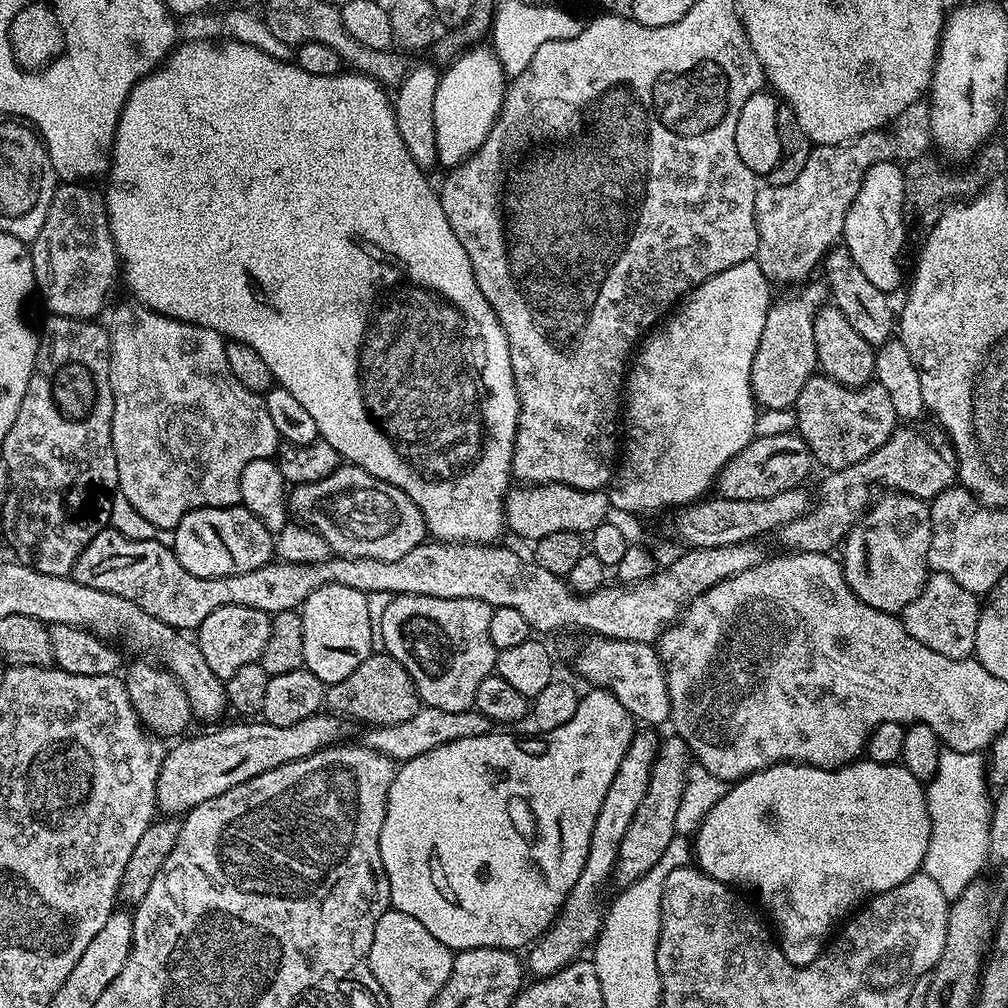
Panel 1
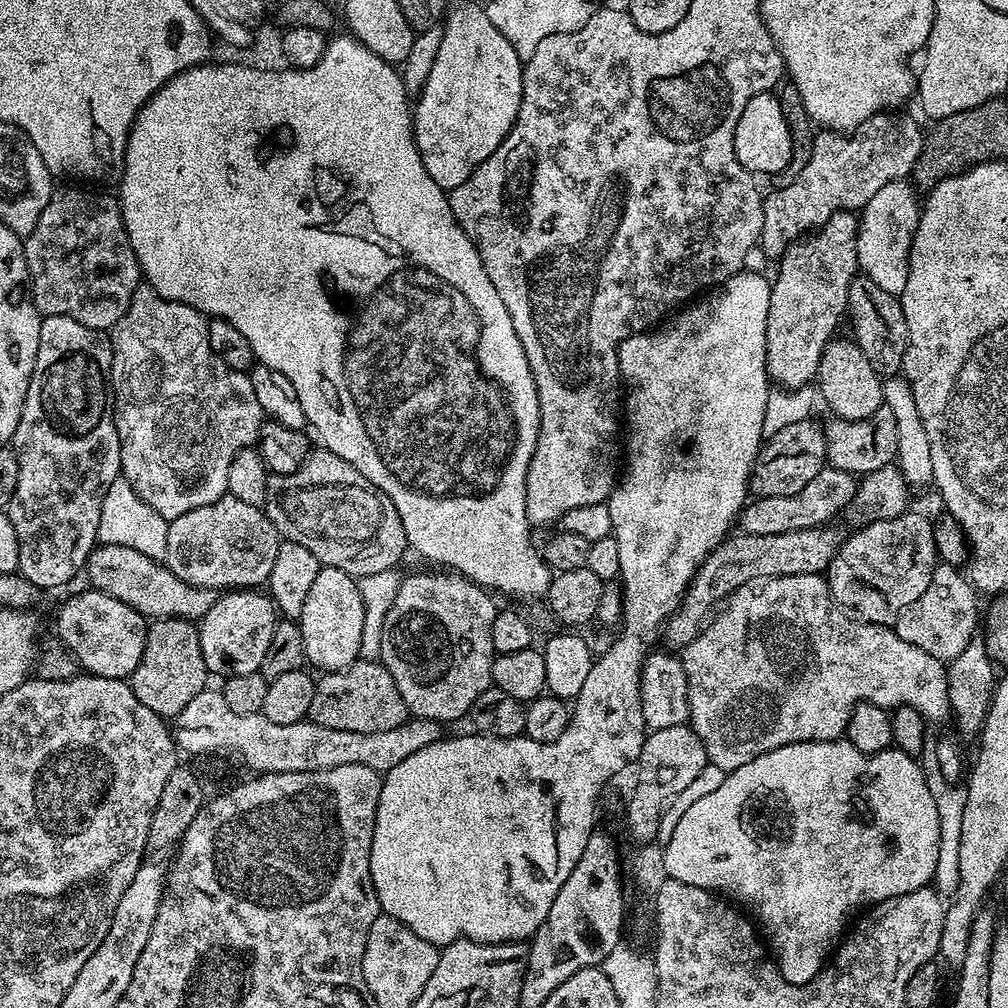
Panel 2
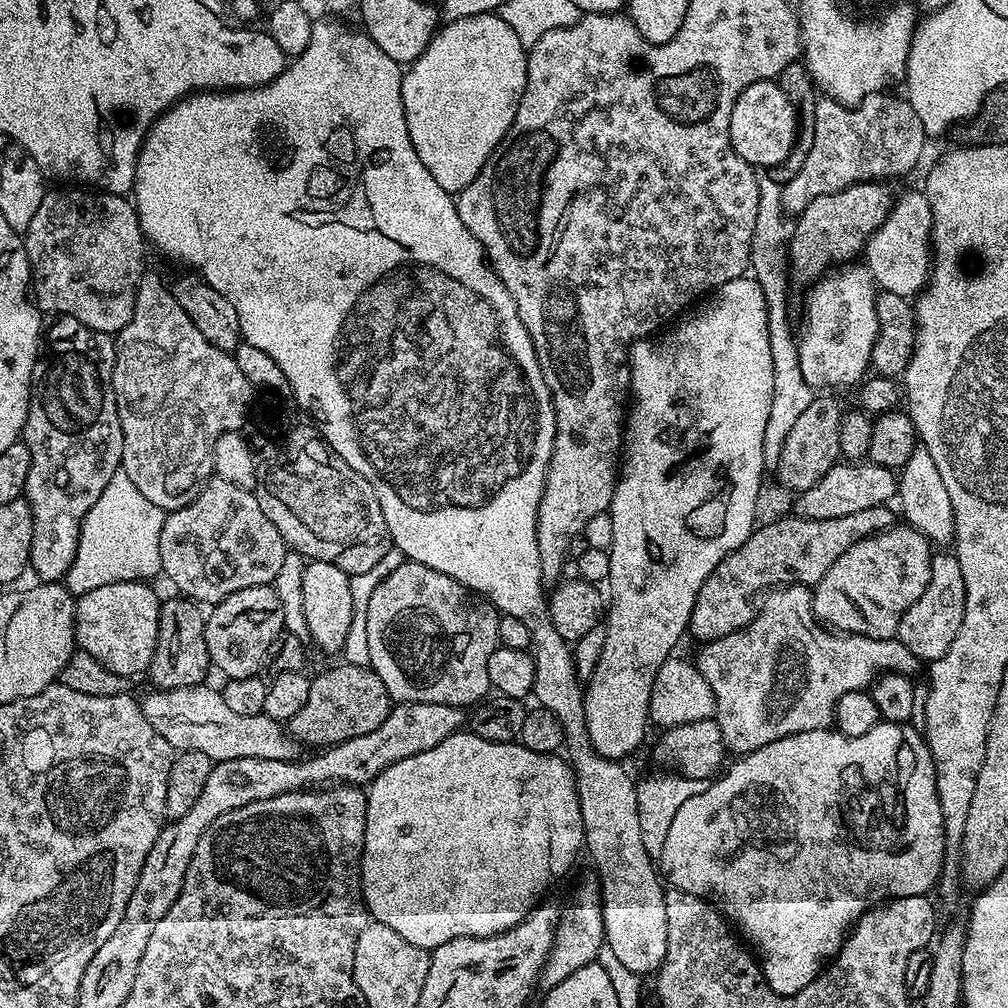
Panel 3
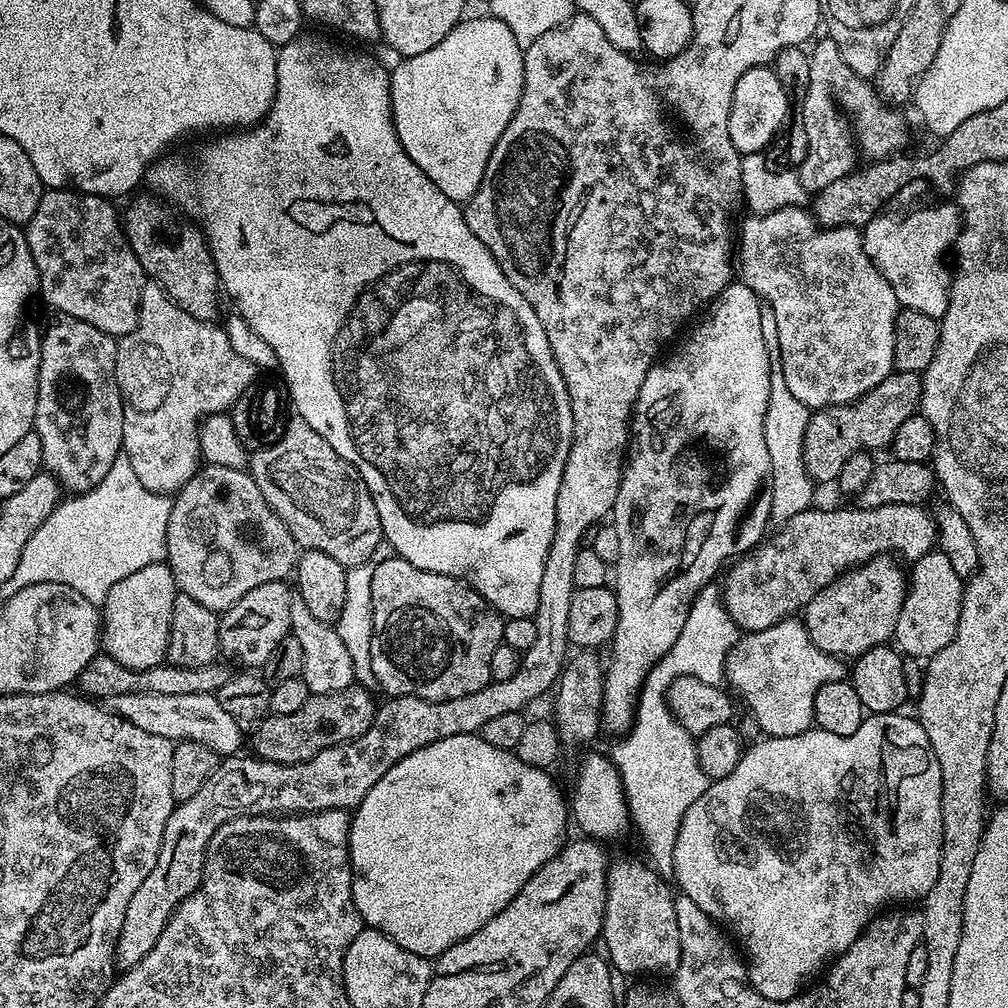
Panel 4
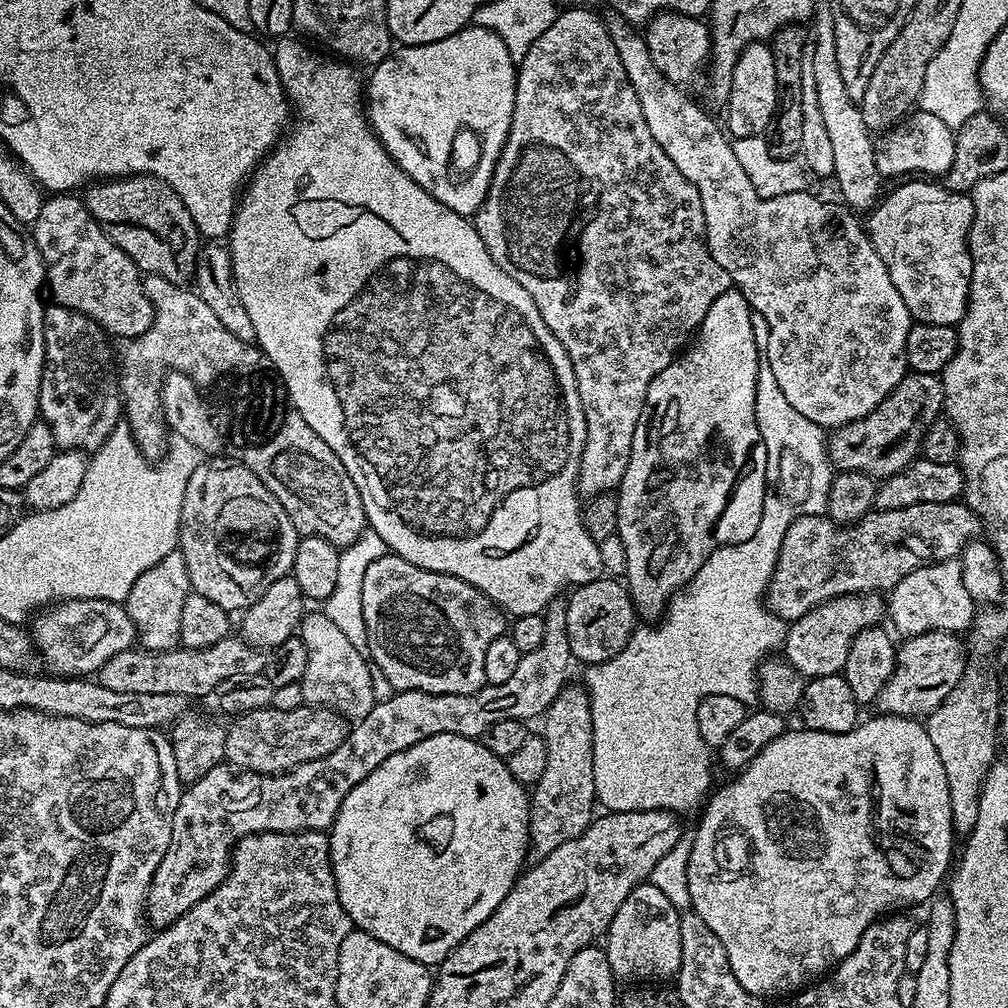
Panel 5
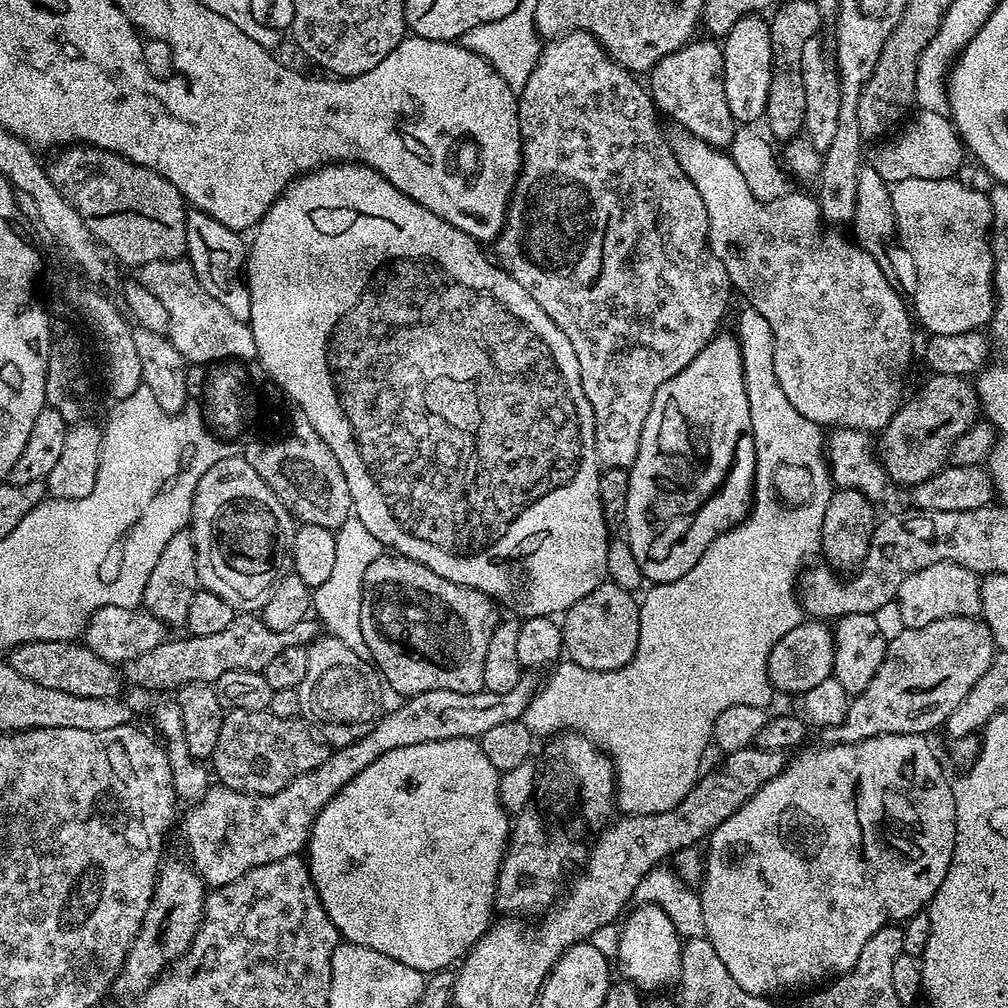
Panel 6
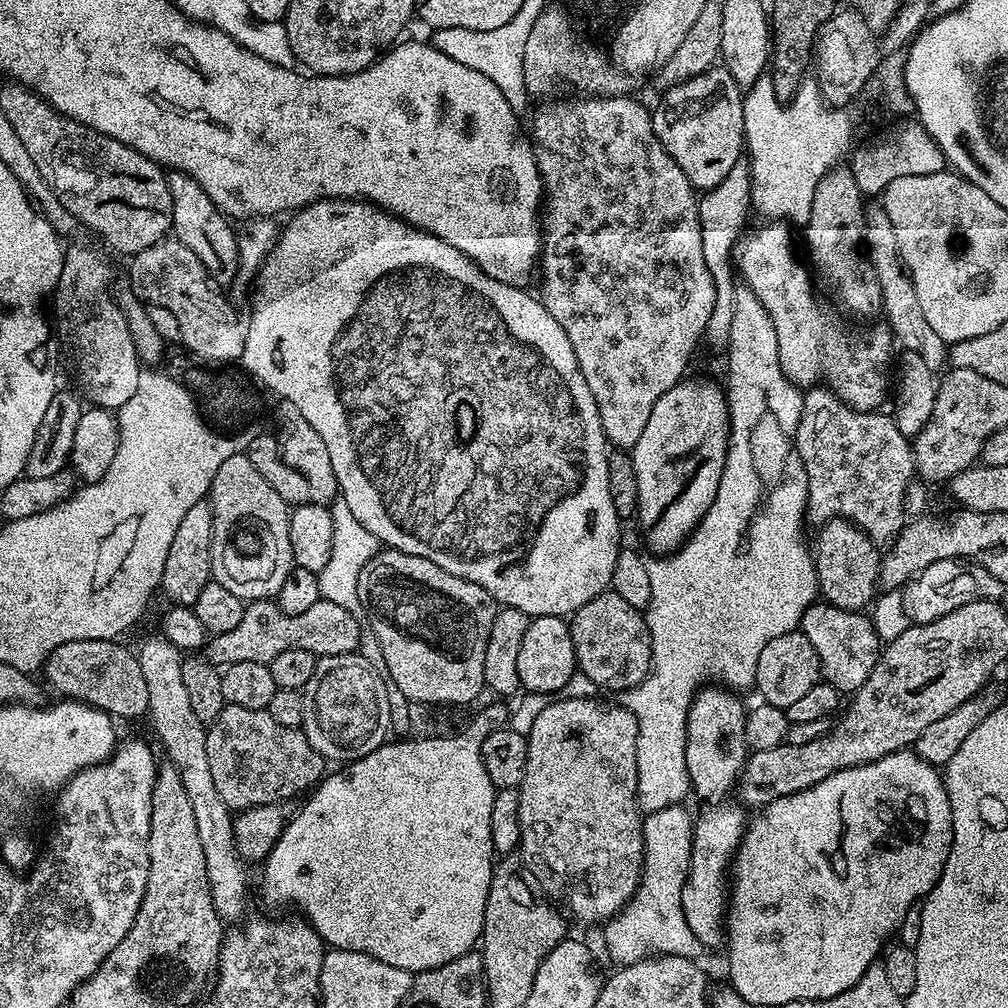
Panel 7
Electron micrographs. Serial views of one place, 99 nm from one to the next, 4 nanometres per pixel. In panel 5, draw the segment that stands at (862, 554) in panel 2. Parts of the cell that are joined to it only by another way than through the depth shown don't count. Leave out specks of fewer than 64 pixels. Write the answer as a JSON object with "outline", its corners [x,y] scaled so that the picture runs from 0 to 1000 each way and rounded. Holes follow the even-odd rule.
{"outline":[[[852,587],[850,591],[827,593],[782,619],[776,640],[777,654],[799,673],[834,670],[847,633],[851,633],[855,625],[870,622],[878,611],[878,592],[868,587]]]}

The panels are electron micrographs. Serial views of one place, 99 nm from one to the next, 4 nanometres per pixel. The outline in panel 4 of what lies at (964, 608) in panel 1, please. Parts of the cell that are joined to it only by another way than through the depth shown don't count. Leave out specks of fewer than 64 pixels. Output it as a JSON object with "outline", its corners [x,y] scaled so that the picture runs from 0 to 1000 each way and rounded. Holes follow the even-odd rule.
{"outline":[[[931,546],[915,550],[915,554],[904,557],[901,588],[895,597],[895,609],[891,609],[887,632],[888,642],[898,652],[930,651],[944,636],[946,625],[950,625],[950,613],[954,609],[956,581],[957,576],[946,566],[942,554]]]}

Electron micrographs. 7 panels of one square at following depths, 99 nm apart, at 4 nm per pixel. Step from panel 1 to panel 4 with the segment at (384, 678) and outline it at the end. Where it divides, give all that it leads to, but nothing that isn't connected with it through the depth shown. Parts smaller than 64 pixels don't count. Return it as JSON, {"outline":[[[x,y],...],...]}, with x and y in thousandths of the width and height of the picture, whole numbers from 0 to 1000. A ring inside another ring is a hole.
{"outline":[[[350,681],[343,685],[335,685],[331,688],[319,688],[318,690],[307,689],[304,700],[292,704],[292,708],[265,709],[253,719],[254,722],[248,726],[249,745],[257,753],[276,756],[277,758],[299,758],[323,744],[332,738],[341,738],[345,734],[355,732],[367,724],[367,720],[373,711],[374,695],[369,695],[370,688],[364,683]]]}

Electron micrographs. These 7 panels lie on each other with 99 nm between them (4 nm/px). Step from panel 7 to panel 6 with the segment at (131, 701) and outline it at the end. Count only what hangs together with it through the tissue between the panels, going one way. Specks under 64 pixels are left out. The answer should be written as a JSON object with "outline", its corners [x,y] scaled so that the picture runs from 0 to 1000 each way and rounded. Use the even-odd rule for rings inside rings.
{"outline":[[[51,635],[50,637],[26,637],[7,648],[6,654],[22,673],[38,677],[38,681],[50,681],[50,685],[63,685],[65,688],[77,688],[83,692],[118,691],[121,671],[116,660],[97,653],[81,637],[70,635]]]}

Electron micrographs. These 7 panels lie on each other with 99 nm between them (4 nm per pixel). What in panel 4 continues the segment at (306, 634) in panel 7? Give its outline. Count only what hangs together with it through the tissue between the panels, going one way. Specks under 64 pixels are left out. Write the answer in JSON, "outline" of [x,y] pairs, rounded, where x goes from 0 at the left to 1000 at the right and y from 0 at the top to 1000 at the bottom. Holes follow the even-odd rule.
{"outline":[[[96,649],[81,665],[77,683],[82,689],[96,695],[106,696],[109,692],[117,692],[117,688],[212,688],[228,670],[227,660],[222,657],[205,659],[199,663],[178,663],[169,658],[161,658],[149,665],[133,665],[129,661],[121,661],[121,657],[113,657],[105,649]]]}

